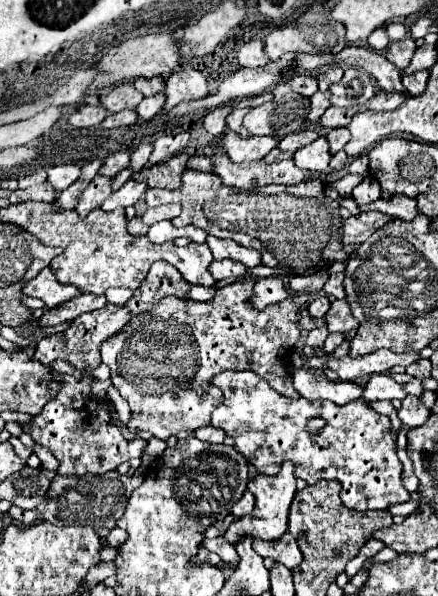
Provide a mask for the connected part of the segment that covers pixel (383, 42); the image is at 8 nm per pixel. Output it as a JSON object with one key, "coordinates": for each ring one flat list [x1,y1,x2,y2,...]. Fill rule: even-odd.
{"coordinates":[[383,27,373,31,373,33,367,39,368,47,377,51,384,50,388,43,389,38]]}

